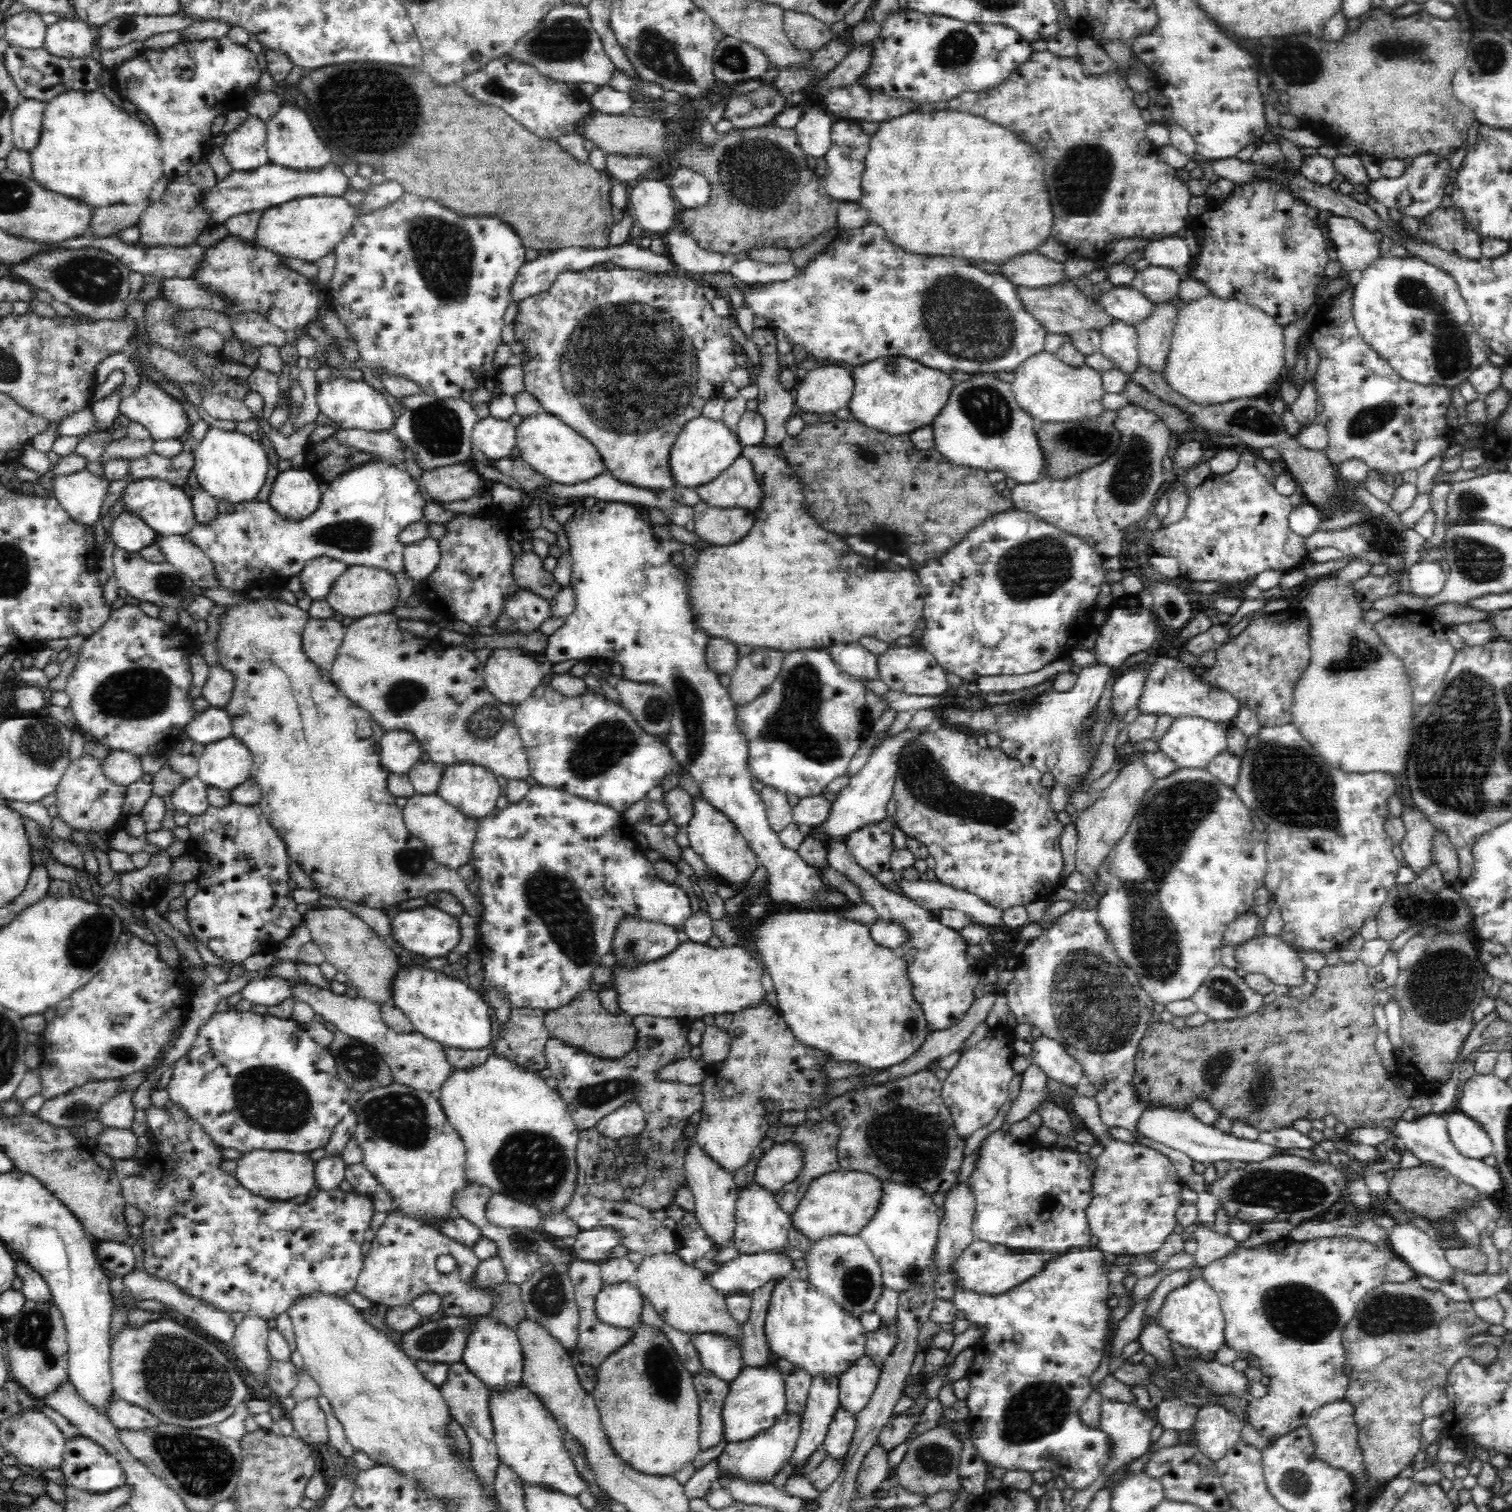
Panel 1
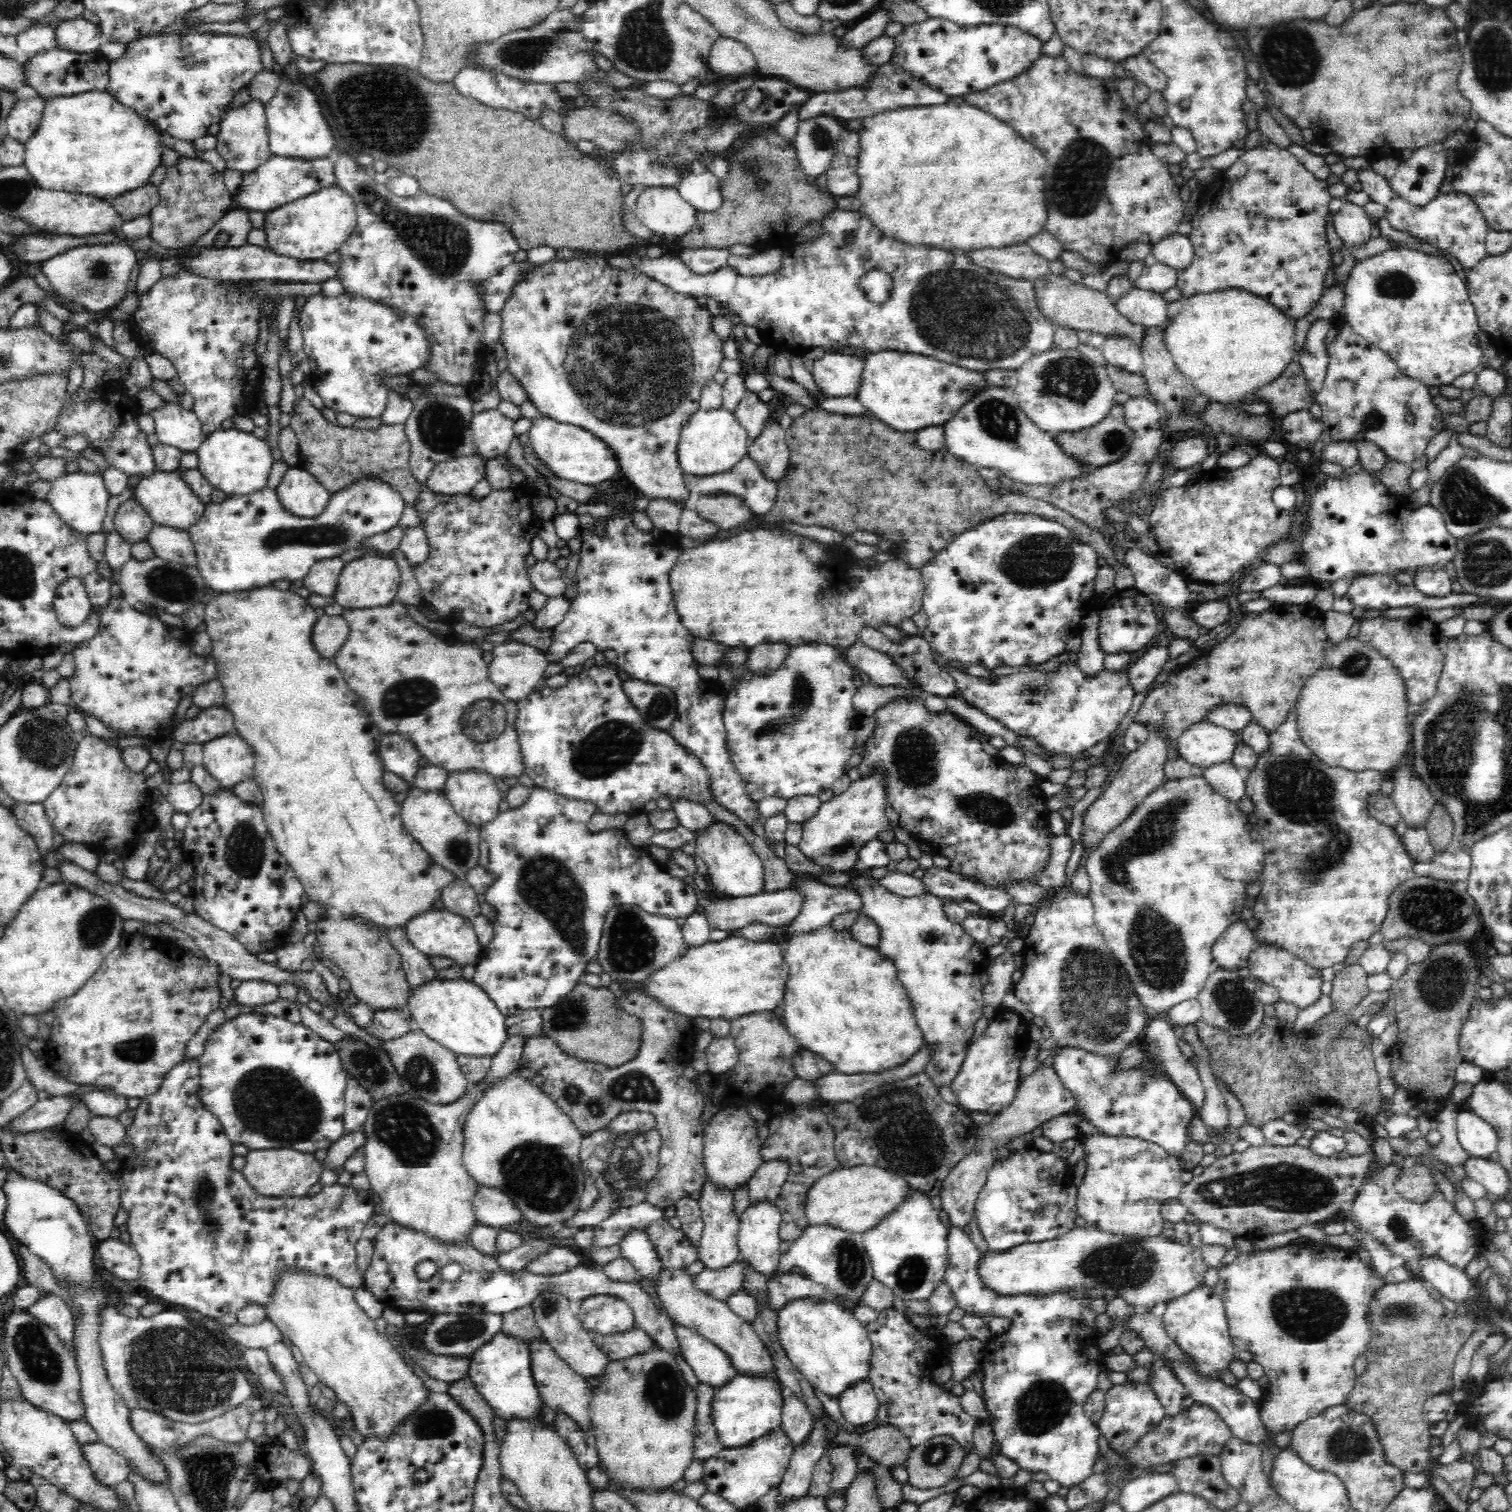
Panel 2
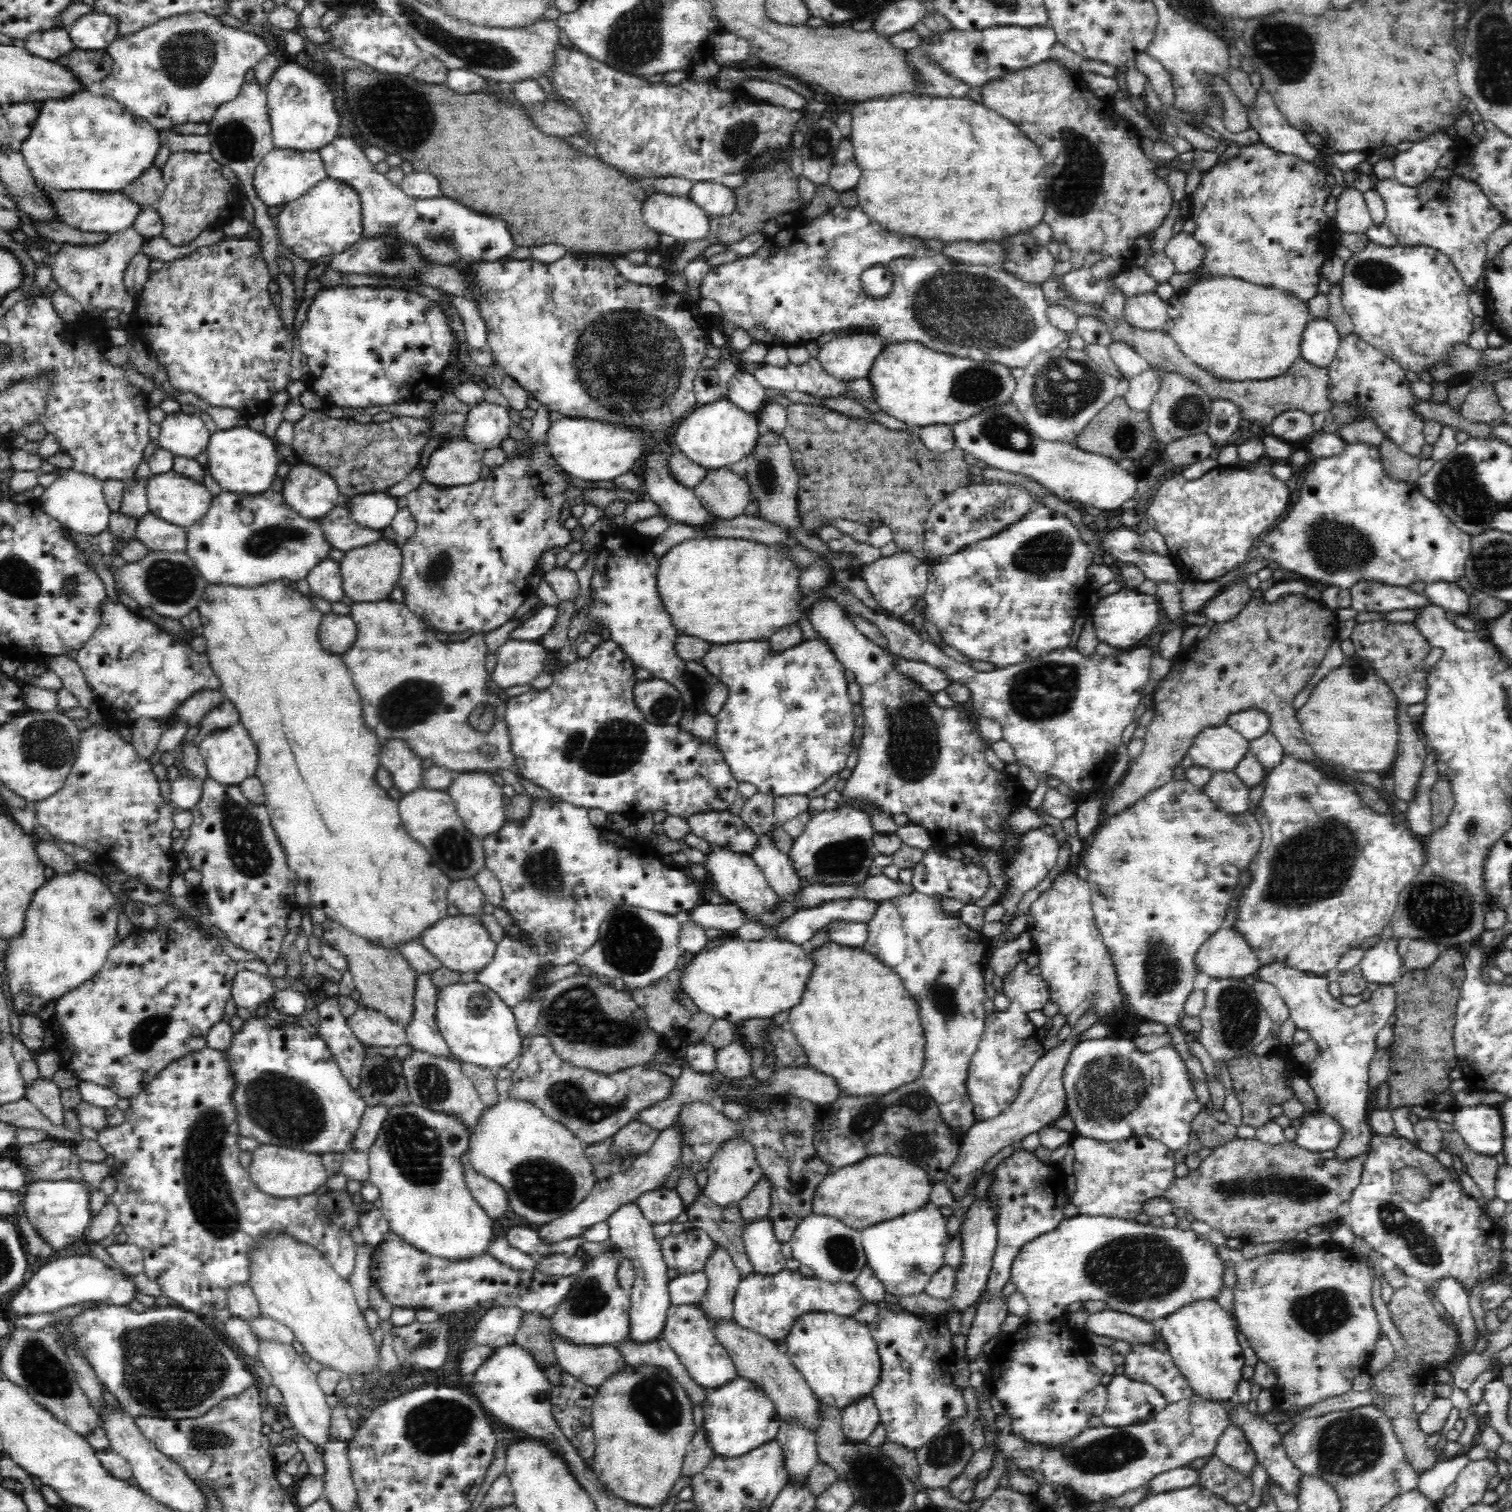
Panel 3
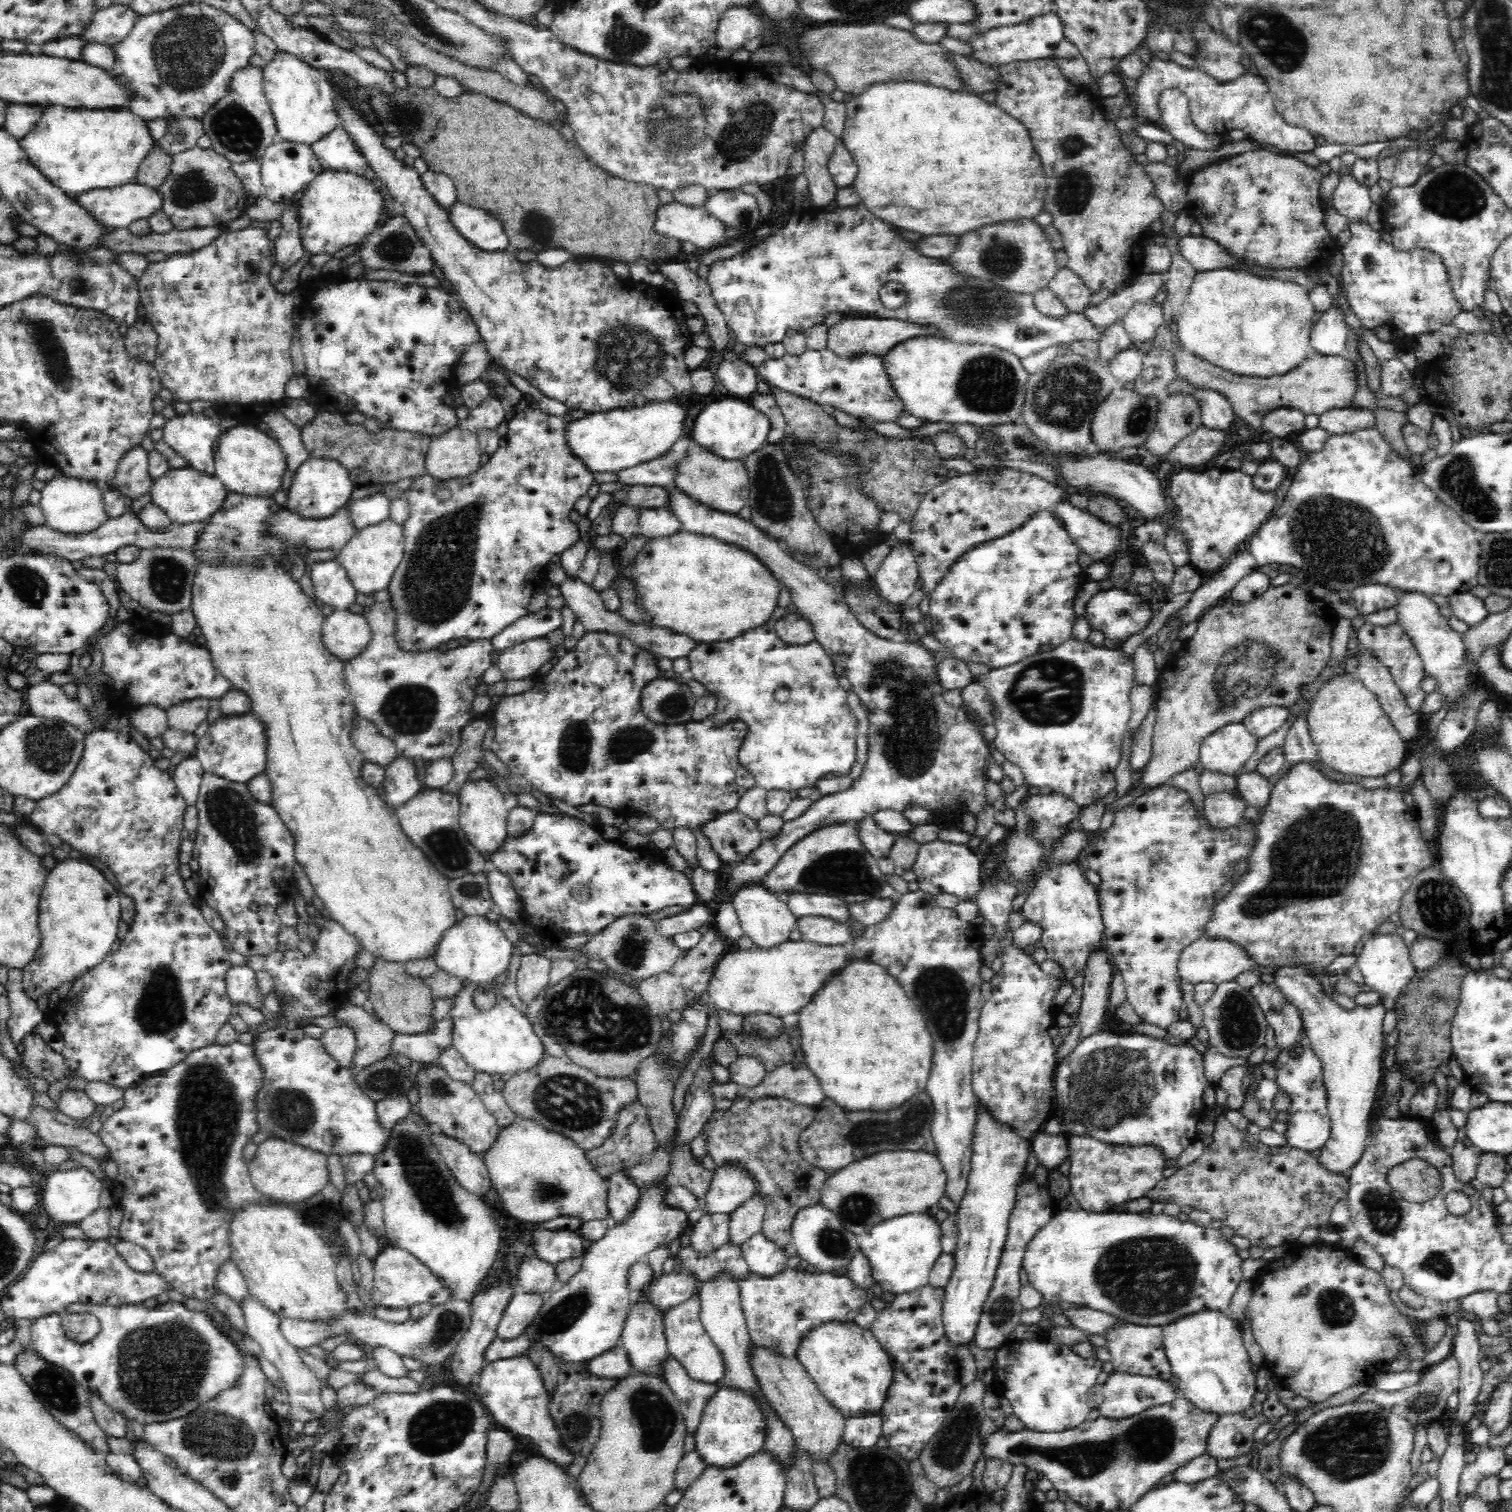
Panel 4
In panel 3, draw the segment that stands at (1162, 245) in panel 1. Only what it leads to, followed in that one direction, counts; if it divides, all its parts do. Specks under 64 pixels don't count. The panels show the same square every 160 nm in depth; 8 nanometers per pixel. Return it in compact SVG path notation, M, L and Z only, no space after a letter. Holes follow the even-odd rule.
M1182 231L1170 238L1164 253L1174 263L1175 271L1181 274L1196 271L1206 255L1203 245L1192 234Z

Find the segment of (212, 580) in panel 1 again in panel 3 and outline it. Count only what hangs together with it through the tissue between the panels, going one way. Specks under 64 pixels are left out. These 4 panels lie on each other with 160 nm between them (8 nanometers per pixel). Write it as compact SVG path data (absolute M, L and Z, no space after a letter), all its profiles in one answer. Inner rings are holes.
M150 512L137 522L135 537L147 546L149 552L186 552L186 529L170 524Z

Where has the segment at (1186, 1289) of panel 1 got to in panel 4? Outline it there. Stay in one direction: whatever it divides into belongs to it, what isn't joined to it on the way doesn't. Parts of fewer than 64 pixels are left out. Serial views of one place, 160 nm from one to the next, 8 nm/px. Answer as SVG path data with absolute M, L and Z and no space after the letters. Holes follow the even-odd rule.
M1216 1310L1194 1312L1174 1320L1174 1323L1164 1325L1162 1330L1165 1353L1172 1366L1173 1384L1179 1394L1190 1400L1194 1407L1223 1415L1244 1412L1248 1406L1254 1406L1252 1400L1256 1384L1252 1378L1250 1357L1244 1349L1242 1333L1236 1329L1235 1322L1228 1313Z

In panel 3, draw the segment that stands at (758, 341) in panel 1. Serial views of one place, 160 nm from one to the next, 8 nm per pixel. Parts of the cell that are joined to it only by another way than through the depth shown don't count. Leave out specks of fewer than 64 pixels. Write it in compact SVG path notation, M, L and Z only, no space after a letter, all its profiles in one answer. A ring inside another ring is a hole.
M767 432L759 435L754 450L746 458L745 475L749 484L749 494L756 499L759 515L765 521L784 528L803 528L799 516L796 492L799 490L799 473L796 472L791 448L782 434Z

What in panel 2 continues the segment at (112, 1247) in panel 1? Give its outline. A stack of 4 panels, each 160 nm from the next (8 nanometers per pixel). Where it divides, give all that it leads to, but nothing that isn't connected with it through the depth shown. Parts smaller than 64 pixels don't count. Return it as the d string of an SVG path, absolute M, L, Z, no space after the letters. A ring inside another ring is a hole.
M108 1239L97 1243L96 1251L102 1261L102 1268L112 1273L112 1275L114 1274L116 1278L124 1281L136 1281L139 1278L141 1261L130 1243L124 1244L120 1239Z

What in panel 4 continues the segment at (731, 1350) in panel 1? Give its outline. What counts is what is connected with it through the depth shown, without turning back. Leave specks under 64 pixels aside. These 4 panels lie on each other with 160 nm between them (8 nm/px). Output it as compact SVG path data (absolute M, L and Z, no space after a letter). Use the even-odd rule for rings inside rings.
M697 1295L664 1312L663 1323L665 1326L667 1351L682 1364L691 1380L720 1385L721 1381L724 1380L724 1359L720 1349L713 1343L701 1323L699 1313L700 1302Z

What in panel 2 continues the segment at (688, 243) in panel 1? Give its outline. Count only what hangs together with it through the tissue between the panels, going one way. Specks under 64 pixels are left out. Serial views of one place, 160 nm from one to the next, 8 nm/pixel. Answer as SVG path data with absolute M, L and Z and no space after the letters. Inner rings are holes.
M680 248L678 258L696 274L708 274L724 268L728 264L728 249L720 248Z

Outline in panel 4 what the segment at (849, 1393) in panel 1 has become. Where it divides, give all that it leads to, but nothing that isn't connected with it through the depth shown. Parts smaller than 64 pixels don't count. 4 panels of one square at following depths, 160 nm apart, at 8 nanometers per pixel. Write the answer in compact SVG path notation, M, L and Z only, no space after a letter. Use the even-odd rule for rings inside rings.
M879 1414L845 1418L842 1440L852 1448L870 1449L880 1438L881 1428L882 1419Z

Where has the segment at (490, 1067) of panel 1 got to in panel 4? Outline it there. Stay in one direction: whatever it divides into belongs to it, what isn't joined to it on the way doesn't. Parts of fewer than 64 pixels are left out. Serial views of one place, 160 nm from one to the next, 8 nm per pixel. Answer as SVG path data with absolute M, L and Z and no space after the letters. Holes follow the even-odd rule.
M522 1116L519 1121L514 1118L512 1124L499 1128L498 1138L490 1148L480 1154L480 1157L489 1172L493 1188L497 1190L506 1212L512 1218L533 1224L572 1215L584 1221L608 1219L608 1181L596 1172L585 1154L586 1151L572 1139L541 1127L534 1120Z

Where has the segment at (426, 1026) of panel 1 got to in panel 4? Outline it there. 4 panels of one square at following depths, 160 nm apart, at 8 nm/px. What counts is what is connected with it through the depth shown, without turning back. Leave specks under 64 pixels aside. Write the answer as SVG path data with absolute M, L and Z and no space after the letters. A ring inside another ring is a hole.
M467 982L452 996L448 1015L452 1019L452 1044L475 1071L486 1074L506 1074L534 1068L543 1058L544 1046L536 1036L533 1026L526 1019L525 1014L519 1011L493 985L474 984Z

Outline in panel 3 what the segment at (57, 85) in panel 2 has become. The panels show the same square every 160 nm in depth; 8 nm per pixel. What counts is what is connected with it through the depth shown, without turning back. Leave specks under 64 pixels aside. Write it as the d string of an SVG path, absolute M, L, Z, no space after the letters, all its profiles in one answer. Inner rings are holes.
M73 48L55 60L64 69L71 70L75 77L79 79L83 88L102 82L112 69L112 57L107 50L84 51Z

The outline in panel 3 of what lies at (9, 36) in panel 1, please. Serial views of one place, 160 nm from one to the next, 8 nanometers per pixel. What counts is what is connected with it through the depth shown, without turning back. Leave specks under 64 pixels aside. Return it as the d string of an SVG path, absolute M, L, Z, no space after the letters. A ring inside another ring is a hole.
M60 27L30 34L24 40L24 44L30 55L51 61L68 54L73 49L68 31Z

